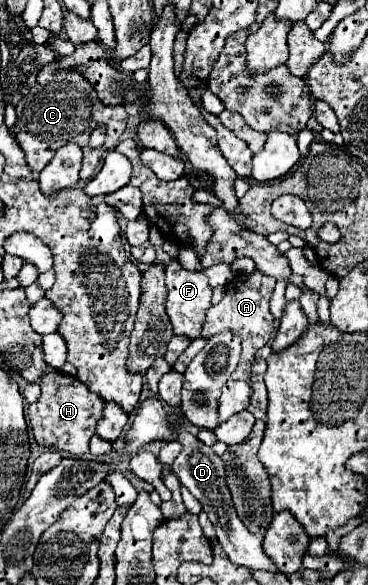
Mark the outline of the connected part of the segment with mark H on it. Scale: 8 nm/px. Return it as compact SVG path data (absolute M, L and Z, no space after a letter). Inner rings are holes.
M59 371L45 373L39 381L41 397L29 405L29 421L37 445L47 449L65 451L71 457L79 459L89 453L89 441L95 435L97 421L103 413L103 399L87 389L77 377L61 375Z

